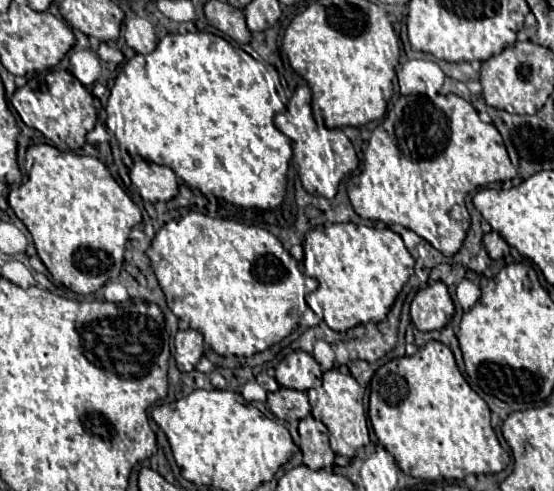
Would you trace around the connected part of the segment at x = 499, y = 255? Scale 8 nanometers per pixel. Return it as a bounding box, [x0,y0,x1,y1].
[483,231,509,259]

